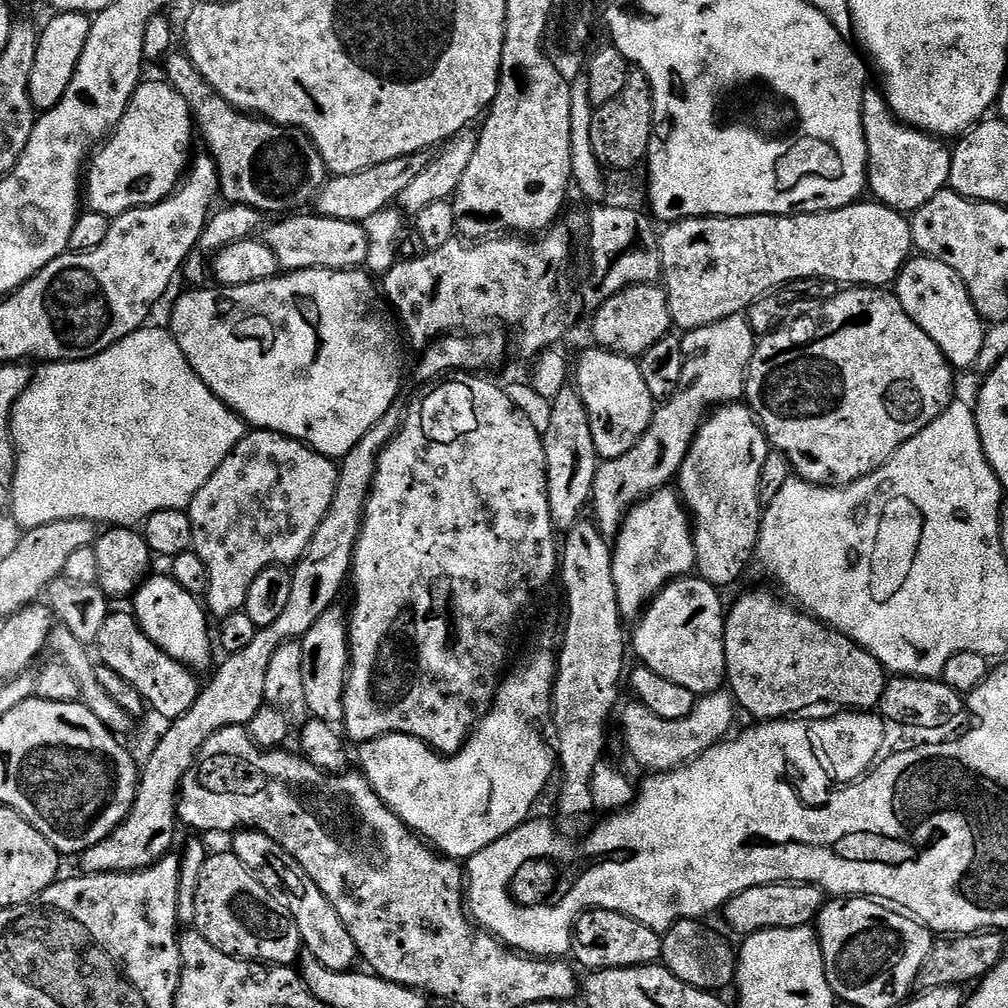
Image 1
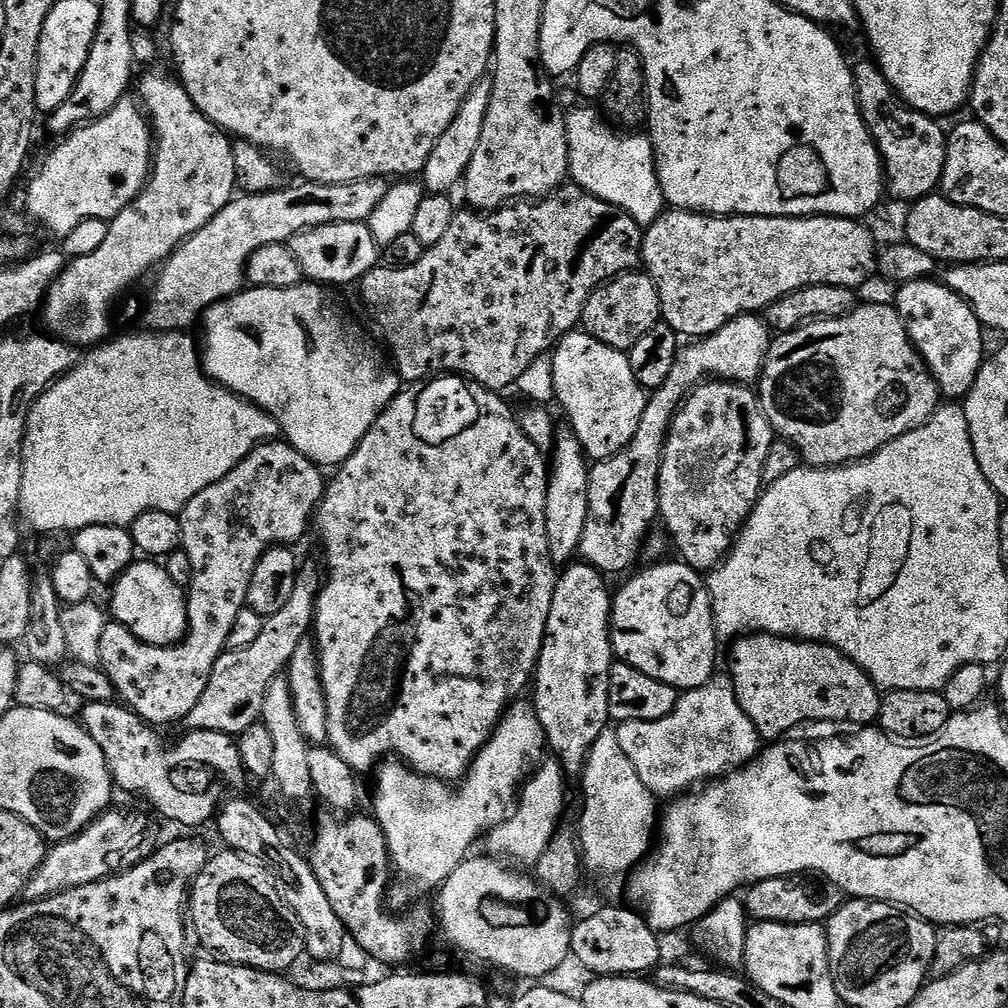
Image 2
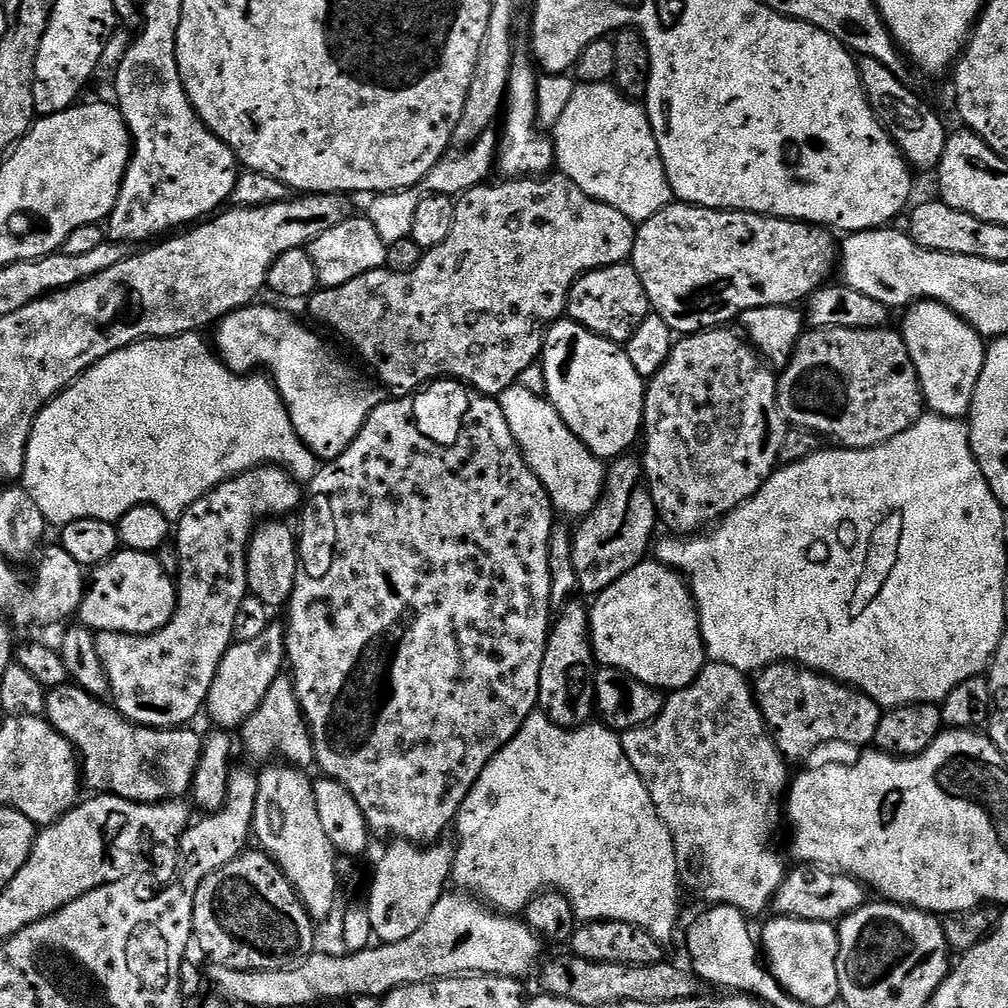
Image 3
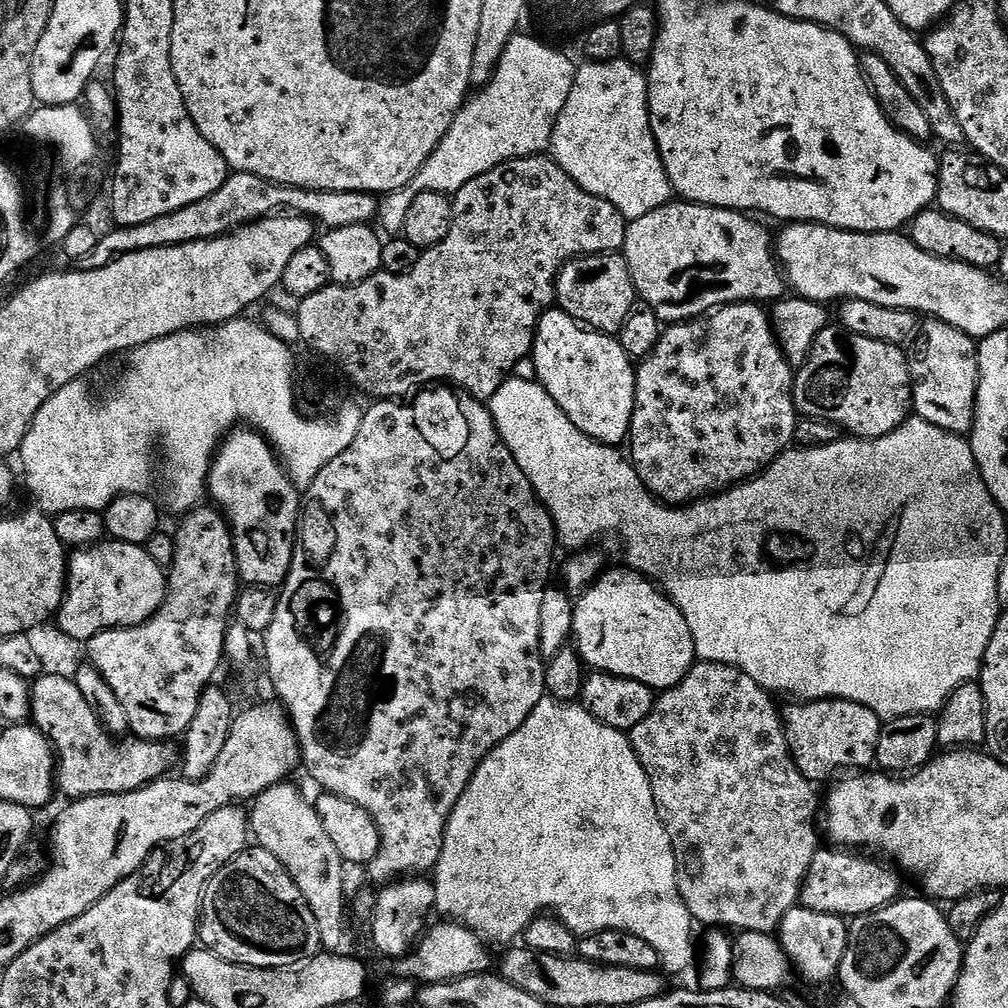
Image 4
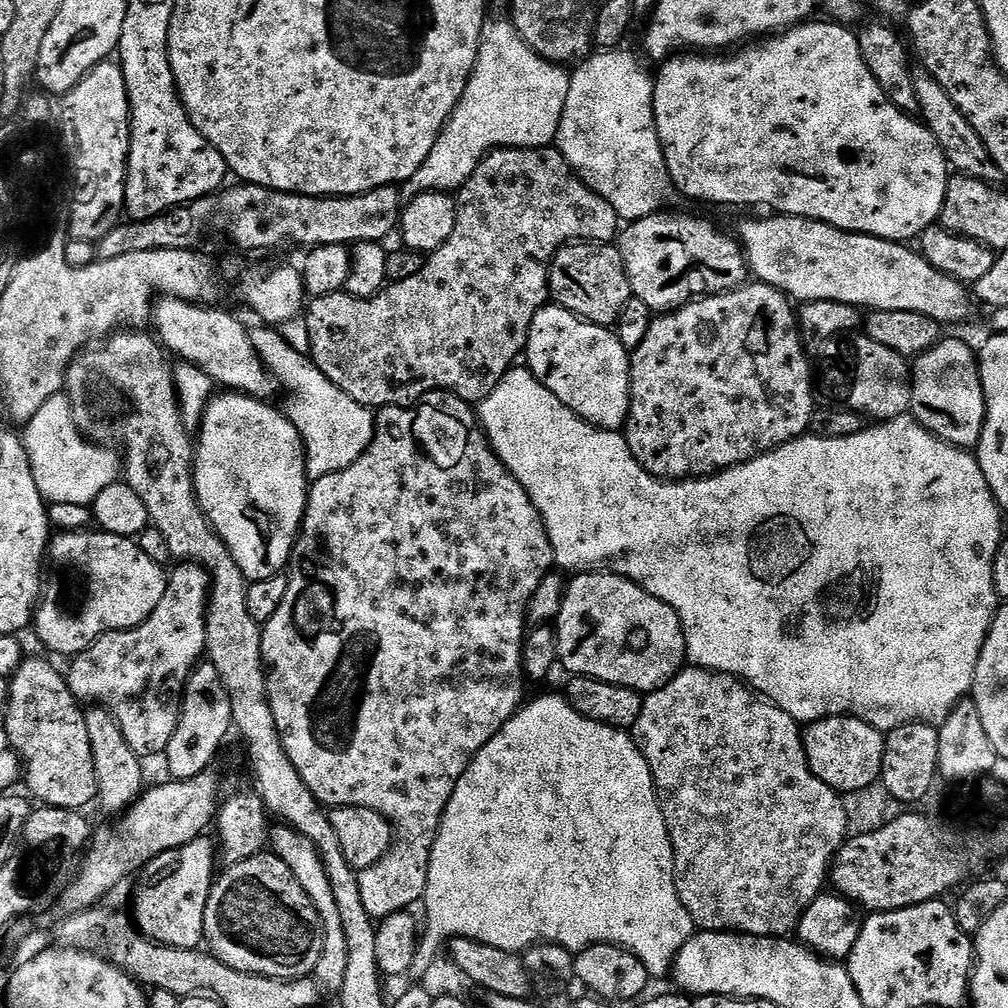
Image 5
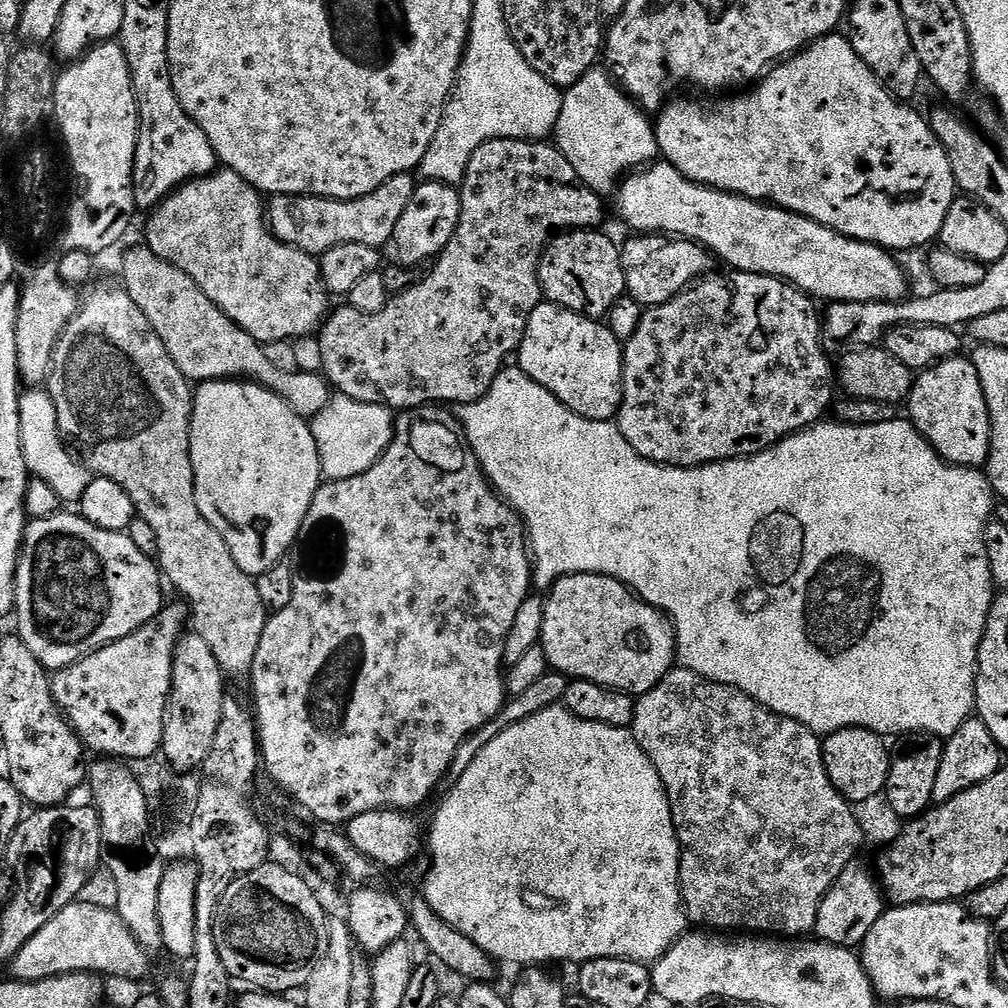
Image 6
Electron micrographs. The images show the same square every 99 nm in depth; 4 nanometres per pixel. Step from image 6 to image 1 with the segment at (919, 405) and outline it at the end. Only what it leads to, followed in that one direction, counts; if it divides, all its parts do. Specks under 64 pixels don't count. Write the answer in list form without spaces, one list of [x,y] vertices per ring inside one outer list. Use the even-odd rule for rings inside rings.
[[[916,254],[900,269],[894,281],[894,291],[898,302],[902,302],[902,310],[910,314],[910,318],[942,350],[953,369],[976,368],[978,358],[982,354],[982,342],[986,331],[985,321],[980,319],[978,310],[958,274],[946,266],[946,262],[938,262],[923,254]]]

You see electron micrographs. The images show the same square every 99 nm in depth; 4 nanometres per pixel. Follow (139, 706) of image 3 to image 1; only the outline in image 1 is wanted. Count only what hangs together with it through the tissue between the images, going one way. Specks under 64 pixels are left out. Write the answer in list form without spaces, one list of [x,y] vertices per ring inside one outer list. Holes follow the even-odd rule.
[[[252,430],[244,435],[242,442],[238,442],[238,446],[234,446],[234,450],[226,458],[226,462],[222,462],[222,466],[218,466],[218,470],[214,470],[210,482],[206,482],[206,486],[202,486],[202,490],[198,490],[198,494],[194,494],[192,503],[186,509],[192,527],[192,551],[198,554],[198,558],[210,562],[213,581],[232,580],[231,607],[233,609],[243,609],[246,594],[250,594],[250,586],[254,586],[254,578],[258,578],[258,574],[262,574],[262,570],[277,566],[295,566],[304,557],[306,546],[310,546],[310,538],[314,538],[314,530],[318,530],[318,526],[322,526],[322,518],[326,518],[326,514],[330,510],[330,502],[334,502],[339,477],[340,469],[337,461],[331,460],[329,456],[318,454],[310,446],[289,436],[283,436],[277,432]],[[109,611],[106,622],[102,622],[102,634],[98,634],[94,645],[95,651],[100,651],[98,660],[101,665],[110,670],[115,670],[121,678],[126,678],[134,690],[144,700],[149,709],[152,708],[164,719],[164,722],[177,720],[186,710],[194,706],[194,702],[200,697],[202,687],[197,673],[178,663],[170,654],[166,654],[146,634],[140,625],[136,623],[135,615],[124,612]]]

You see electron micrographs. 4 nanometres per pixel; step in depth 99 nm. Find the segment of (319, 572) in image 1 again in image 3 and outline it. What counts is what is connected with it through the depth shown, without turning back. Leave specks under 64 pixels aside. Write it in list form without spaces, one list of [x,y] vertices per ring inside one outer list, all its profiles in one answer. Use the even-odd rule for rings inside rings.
[[[273,622],[259,638],[241,644],[233,643],[216,671],[214,682],[210,686],[206,716],[213,720],[220,730],[236,730],[247,722],[262,706],[262,698],[274,686],[274,682],[285,671],[288,659],[288,637],[283,623]]]

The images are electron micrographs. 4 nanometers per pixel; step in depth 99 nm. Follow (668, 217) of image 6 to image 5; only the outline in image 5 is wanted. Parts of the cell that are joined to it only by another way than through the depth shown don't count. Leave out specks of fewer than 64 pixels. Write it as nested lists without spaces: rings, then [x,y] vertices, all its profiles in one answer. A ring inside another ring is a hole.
[[[783,214],[769,215],[769,220],[744,220],[740,224],[738,243],[744,249],[748,271],[761,284],[777,288],[796,302],[829,300],[854,304],[861,310],[914,310],[948,326],[955,320],[964,320],[972,312],[973,297],[965,285],[934,270],[919,251],[912,252],[907,243],[883,240],[877,236],[863,236],[861,232],[843,232],[817,220]]]

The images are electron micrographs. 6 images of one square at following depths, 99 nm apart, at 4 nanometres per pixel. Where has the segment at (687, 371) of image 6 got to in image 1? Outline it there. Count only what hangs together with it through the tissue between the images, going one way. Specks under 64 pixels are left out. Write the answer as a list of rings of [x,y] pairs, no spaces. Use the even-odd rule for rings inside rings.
[[[747,403],[722,404],[708,413],[690,446],[678,473],[678,495],[690,513],[692,542],[696,555],[695,575],[710,582],[718,590],[725,590],[754,560],[756,543],[760,537],[762,505],[759,500],[759,479],[766,458],[770,454],[768,437]]]

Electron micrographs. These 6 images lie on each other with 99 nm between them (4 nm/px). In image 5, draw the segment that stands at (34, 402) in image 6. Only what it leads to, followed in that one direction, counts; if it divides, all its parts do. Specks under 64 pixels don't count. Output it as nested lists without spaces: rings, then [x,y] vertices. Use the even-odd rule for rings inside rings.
[[[61,394],[45,402],[23,429],[22,439],[30,458],[34,482],[38,482],[38,490],[48,504],[78,502],[90,506],[106,486],[121,479],[121,453],[94,444],[80,433],[67,395]]]

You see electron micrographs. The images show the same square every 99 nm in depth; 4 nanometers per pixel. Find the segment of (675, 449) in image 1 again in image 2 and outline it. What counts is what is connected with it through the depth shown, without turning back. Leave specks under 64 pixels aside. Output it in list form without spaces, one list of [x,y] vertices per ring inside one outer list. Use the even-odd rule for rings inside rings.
[[[749,314],[746,316],[735,316],[726,326],[722,326],[714,334],[688,342],[681,347],[680,353],[676,355],[674,370],[670,370],[670,378],[666,378],[663,386],[655,389],[648,396],[648,405],[642,414],[642,422],[638,422],[638,430],[634,438],[621,452],[614,454],[605,460],[597,460],[591,465],[589,471],[589,513],[586,515],[586,526],[582,533],[579,555],[583,563],[594,566],[599,572],[611,574],[611,572],[627,573],[632,563],[636,560],[640,548],[645,547],[649,539],[648,531],[652,523],[657,523],[660,510],[660,499],[658,498],[658,476],[662,466],[662,454],[668,441],[668,431],[672,420],[680,405],[684,403],[689,392],[694,391],[700,384],[710,380],[731,380],[733,384],[751,385],[759,381],[760,371],[764,368],[764,359],[768,348],[774,339],[767,323],[759,315]]]

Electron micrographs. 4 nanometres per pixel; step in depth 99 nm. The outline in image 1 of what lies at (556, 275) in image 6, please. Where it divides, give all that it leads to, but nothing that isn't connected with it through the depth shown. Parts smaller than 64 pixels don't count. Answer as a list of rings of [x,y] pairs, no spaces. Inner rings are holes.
[[[632,284],[620,292],[603,297],[600,309],[592,316],[592,336],[597,345],[606,352],[617,352],[619,356],[639,358],[673,331],[668,293],[660,284]]]

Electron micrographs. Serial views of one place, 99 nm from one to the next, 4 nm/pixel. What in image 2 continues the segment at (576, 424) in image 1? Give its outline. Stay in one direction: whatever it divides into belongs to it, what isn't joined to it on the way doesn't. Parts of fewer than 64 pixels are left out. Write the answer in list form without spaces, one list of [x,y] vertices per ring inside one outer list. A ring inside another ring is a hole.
[[[557,427],[554,432],[546,496],[546,536],[551,560],[558,568],[570,564],[579,553],[586,515],[589,513],[590,461],[571,427],[563,427]]]

